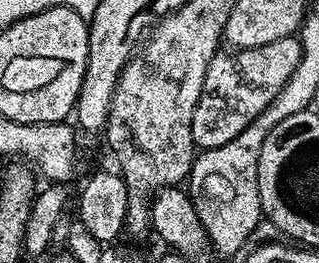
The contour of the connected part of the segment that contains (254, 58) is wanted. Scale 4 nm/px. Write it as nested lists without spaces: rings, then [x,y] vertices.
[[[297,36],[285,37],[276,39],[276,43],[237,50],[236,55],[230,53],[219,51],[214,54],[212,63],[208,63],[204,87],[192,115],[192,139],[202,151],[224,147],[224,143],[236,139],[248,123],[270,106],[276,95],[280,95],[284,83],[292,79],[292,71],[296,71],[300,63],[302,42]]]

